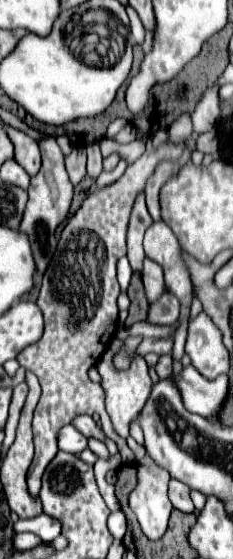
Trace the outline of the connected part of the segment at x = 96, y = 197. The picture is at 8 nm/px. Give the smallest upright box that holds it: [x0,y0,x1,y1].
[18,129,196,497]

